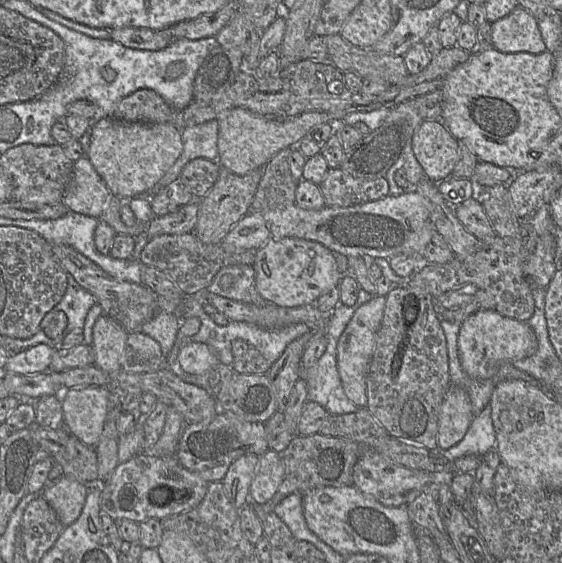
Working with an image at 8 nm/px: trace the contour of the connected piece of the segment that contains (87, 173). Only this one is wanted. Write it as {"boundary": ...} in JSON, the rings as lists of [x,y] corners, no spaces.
{"boundary":[[[87,156],[74,163],[63,202],[70,211],[99,218],[111,194]]]}

